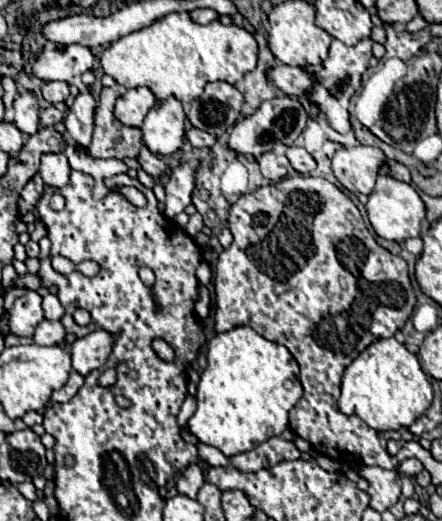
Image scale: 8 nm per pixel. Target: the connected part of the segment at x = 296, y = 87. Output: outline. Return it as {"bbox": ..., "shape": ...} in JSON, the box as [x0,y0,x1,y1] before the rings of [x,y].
{"bbox":[265,63,313,97],"shape":[[[283,63],[267,69],[265,77],[267,77],[267,81],[271,81],[271,85],[281,89],[285,95],[297,95],[297,97],[307,95],[307,91],[311,89],[311,83],[313,83],[311,75],[305,69],[283,65]]]}

